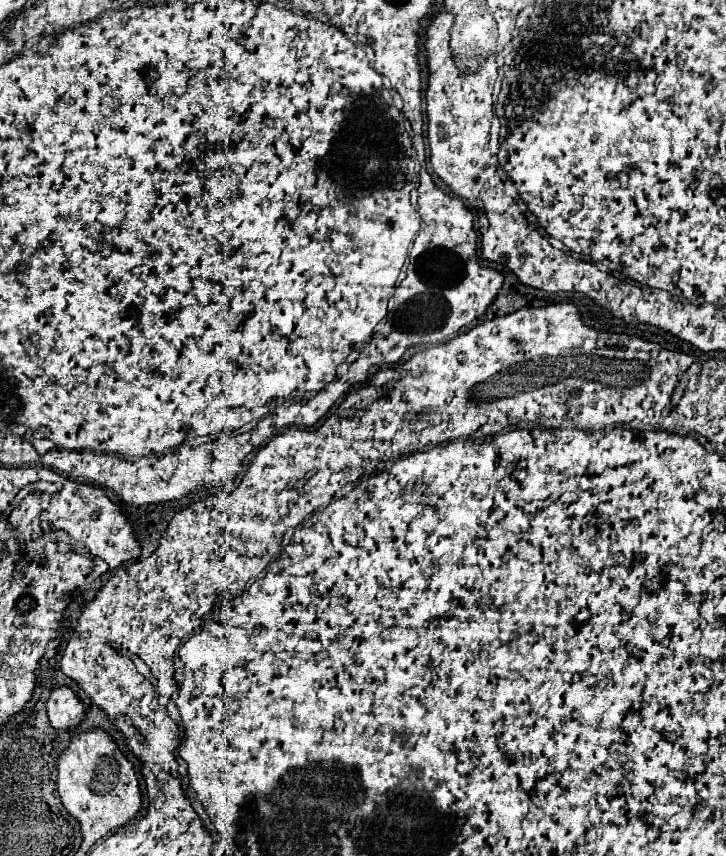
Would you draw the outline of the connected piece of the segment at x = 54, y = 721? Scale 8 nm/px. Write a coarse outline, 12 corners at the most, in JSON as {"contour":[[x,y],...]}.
{"contour":[[68,687],[54,689],[48,705],[58,731],[78,727],[84,707]]}

